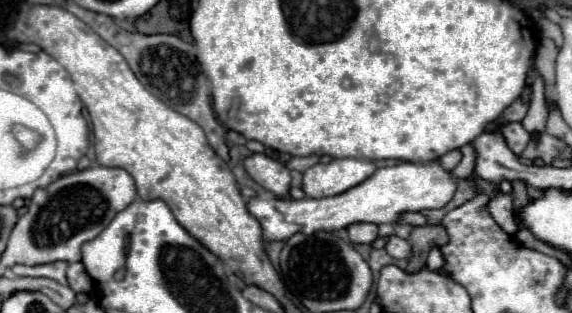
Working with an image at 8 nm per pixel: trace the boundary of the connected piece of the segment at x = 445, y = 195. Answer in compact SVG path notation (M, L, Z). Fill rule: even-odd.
M437 161L433 163L401 163L393 167L377 169L363 183L347 189L345 193L325 199L261 199L253 197L247 201L249 213L259 221L263 229L263 241L287 241L295 233L313 235L317 231L339 231L351 223L397 223L405 213L439 209L455 193L455 179Z

